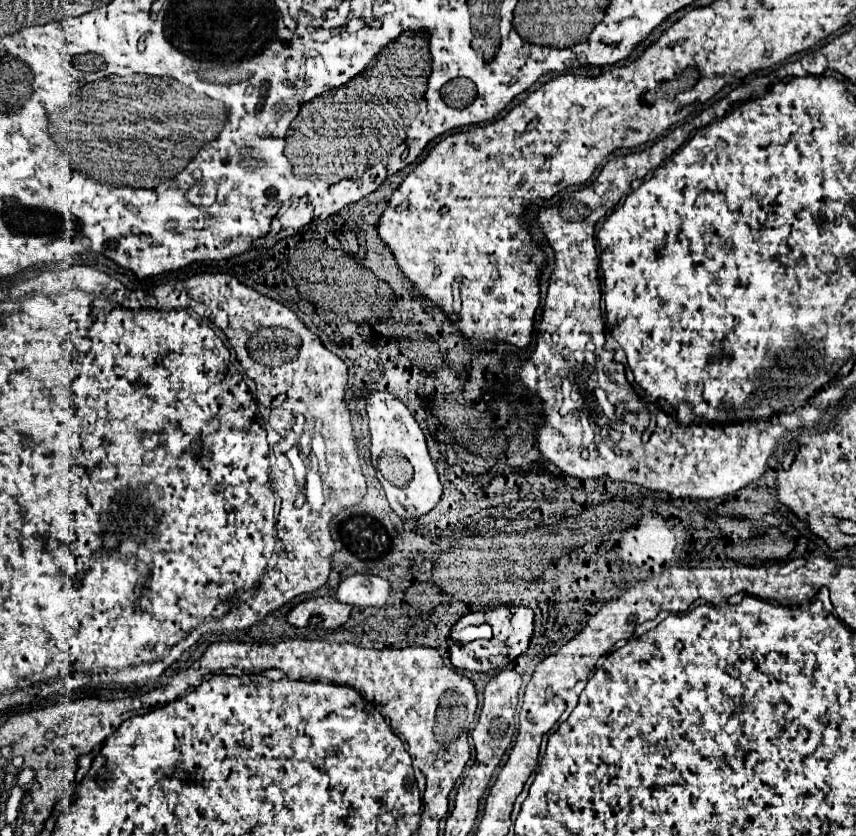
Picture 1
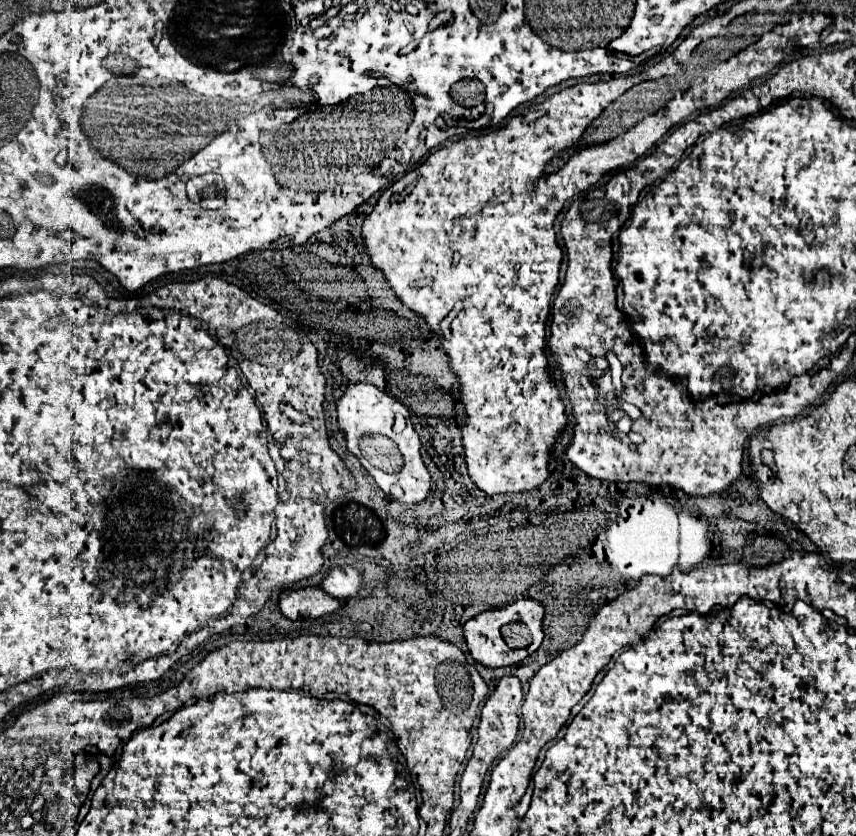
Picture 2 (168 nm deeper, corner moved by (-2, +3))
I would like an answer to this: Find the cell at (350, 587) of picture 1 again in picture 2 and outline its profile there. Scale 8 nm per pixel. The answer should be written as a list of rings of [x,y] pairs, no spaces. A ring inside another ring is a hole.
[[[335,565],[321,581],[321,589],[337,599],[351,599],[361,589],[361,575],[351,565]]]

